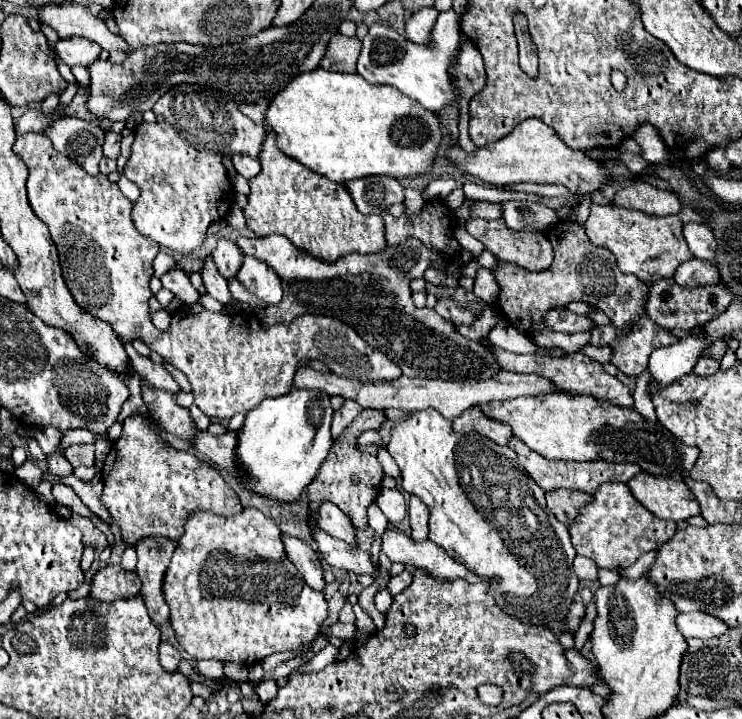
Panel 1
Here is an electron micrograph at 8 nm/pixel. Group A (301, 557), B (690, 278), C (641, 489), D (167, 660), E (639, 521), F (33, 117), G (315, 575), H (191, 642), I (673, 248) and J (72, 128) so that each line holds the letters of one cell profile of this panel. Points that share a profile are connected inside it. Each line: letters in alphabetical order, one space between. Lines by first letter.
A G
B
C
D
E
F
H
I
J

